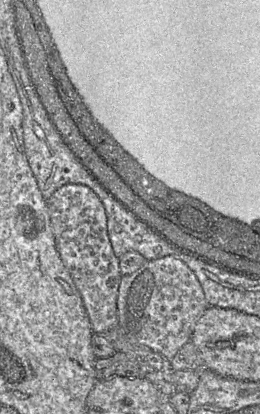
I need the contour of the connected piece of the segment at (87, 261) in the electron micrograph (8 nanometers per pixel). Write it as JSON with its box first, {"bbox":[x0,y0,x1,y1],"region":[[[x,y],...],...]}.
{"bbox":[46,184,177,398],"region":[[[65,184],[46,200],[56,248],[80,292],[93,333],[106,337],[115,351],[129,356],[140,369],[142,378],[155,385],[163,398],[177,392],[172,381],[170,361],[150,348],[132,344],[123,336],[118,322],[117,296],[121,280],[119,258],[115,256],[107,232],[107,217],[98,196],[87,186]]]}

